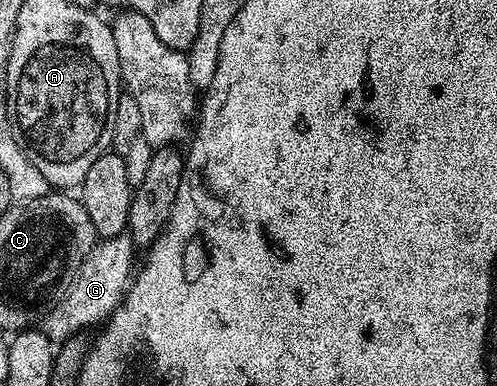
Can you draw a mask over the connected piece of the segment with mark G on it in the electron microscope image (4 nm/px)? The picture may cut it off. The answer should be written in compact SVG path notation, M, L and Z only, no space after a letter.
M126 234L96 242L79 267L68 292L44 314L41 330L55 345L60 345L85 328L102 324L121 303L128 288L133 268L133 242Z

